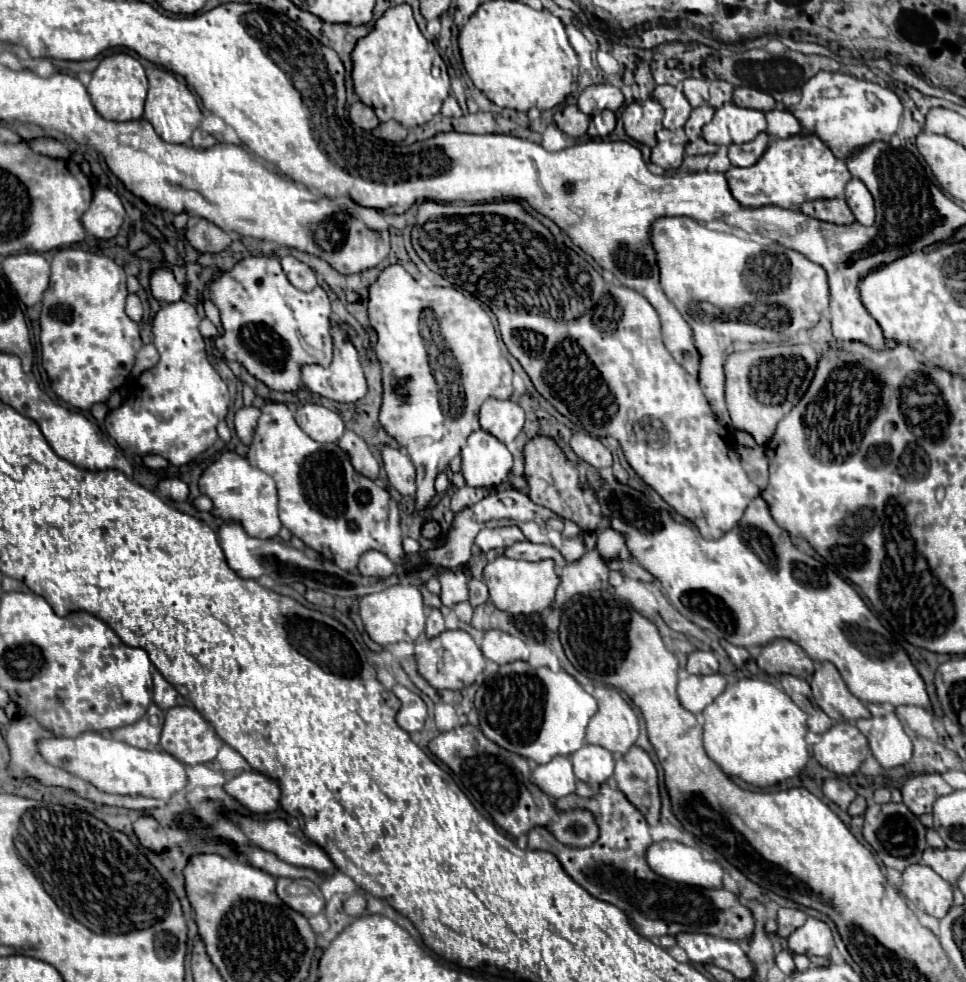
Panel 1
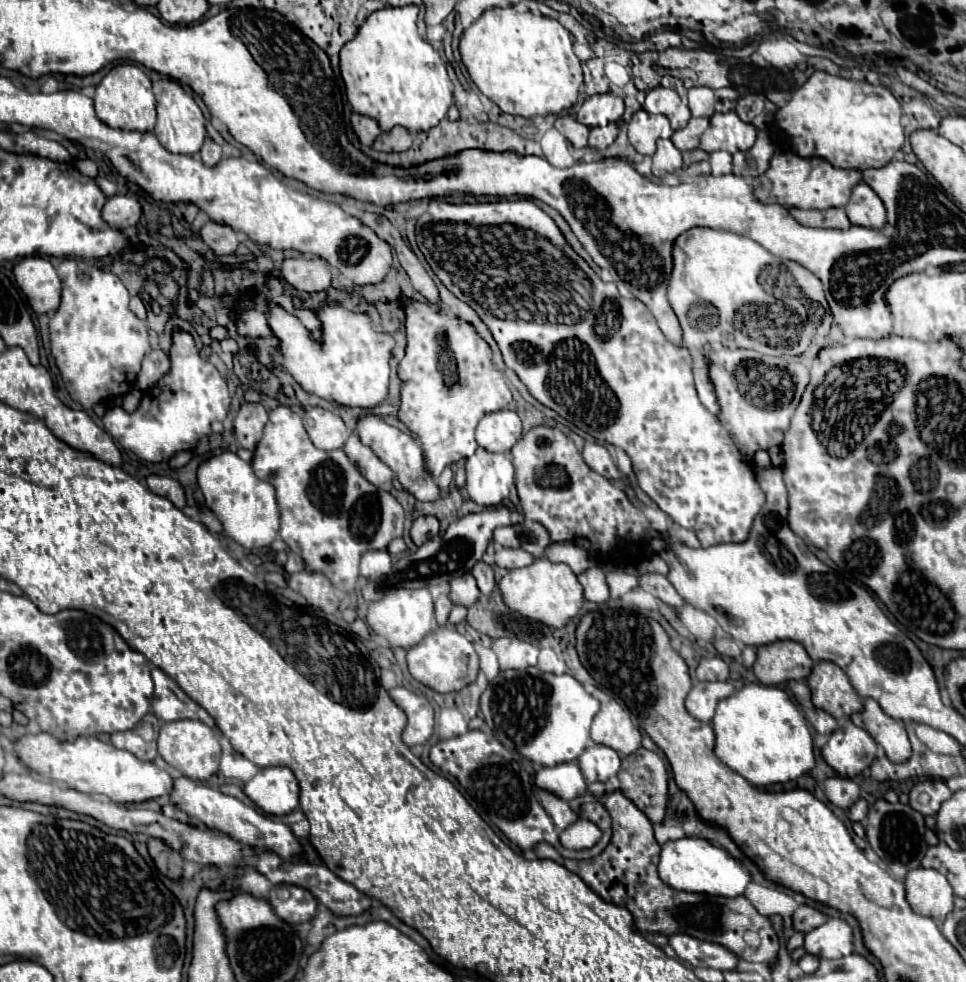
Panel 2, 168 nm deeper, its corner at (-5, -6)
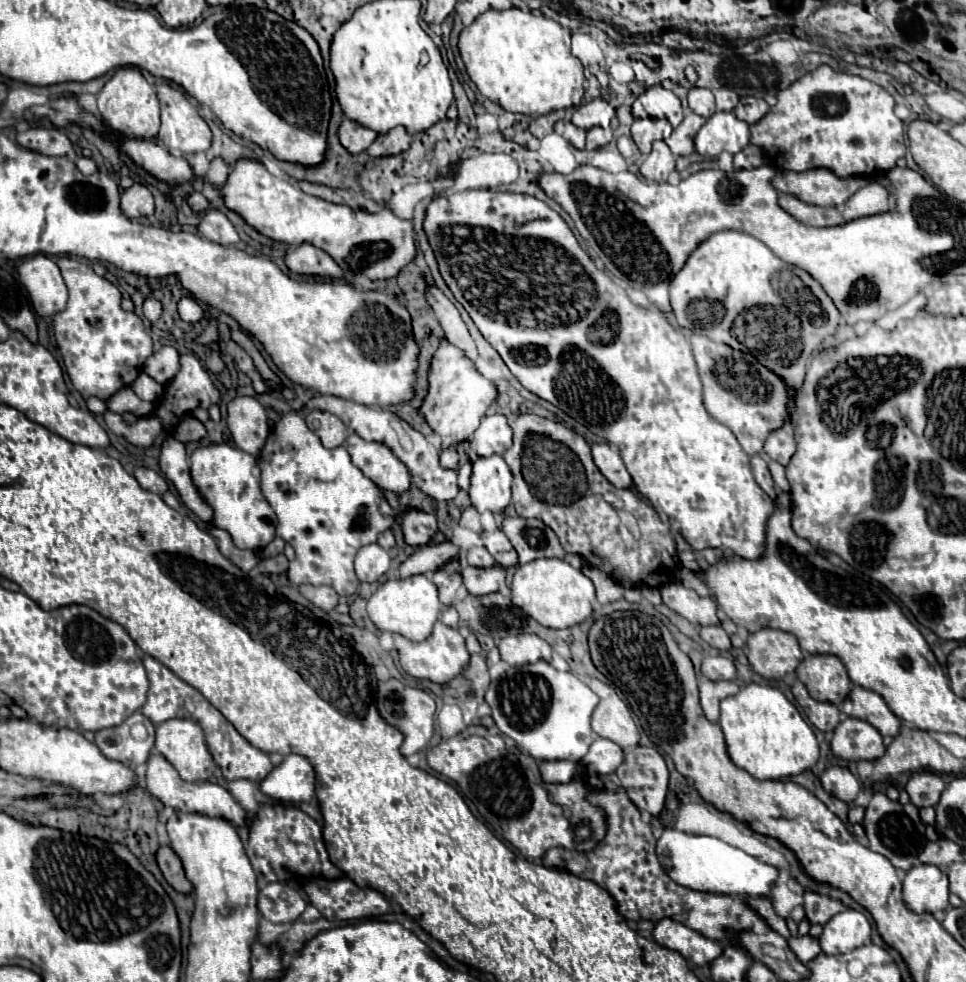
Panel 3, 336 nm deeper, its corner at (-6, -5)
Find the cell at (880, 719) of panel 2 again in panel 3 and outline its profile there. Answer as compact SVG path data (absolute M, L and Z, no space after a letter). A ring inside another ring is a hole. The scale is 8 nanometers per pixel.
M852 685L848 697L844 699L844 703L840 705L842 713L846 713L848 717L858 717L864 721L870 721L870 725L874 725L882 735L898 735L900 729L900 719L890 711L890 707L886 705L886 701L870 691L864 689L860 685Z

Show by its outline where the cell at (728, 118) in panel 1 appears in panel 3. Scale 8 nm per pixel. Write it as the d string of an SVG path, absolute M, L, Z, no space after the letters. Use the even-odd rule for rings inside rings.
M716 111L702 129L698 131L694 145L696 151L704 157L718 157L720 153L738 153L750 143L750 131L744 121L740 121L734 113Z

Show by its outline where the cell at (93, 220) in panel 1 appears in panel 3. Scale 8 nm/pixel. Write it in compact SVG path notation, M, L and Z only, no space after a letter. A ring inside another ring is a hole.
M134 183L122 195L122 211L130 219L138 219L142 215L146 215L146 217L154 215L154 197L152 197L152 193L144 185Z

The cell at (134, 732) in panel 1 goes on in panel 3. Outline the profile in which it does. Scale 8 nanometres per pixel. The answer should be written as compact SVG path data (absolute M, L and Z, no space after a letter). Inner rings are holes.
M132 713L124 723L110 727L110 729L100 729L94 733L94 745L100 749L100 753L110 759L124 763L126 767L138 767L148 761L148 755L154 747L154 725L140 713ZM140 723L146 727L148 737L146 739L134 739L130 735L130 729Z

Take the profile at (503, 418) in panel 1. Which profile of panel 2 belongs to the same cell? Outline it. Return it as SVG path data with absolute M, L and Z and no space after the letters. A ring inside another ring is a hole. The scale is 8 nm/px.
M497 410L481 418L477 426L477 444L489 452L509 452L523 436L523 424L517 412Z

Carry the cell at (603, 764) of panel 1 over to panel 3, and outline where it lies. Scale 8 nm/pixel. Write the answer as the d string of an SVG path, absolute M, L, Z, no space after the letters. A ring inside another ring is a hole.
M598 737L590 745L588 755L580 761L580 769L588 775L610 775L618 769L622 757L624 753L618 745L614 745L614 741L606 741Z

